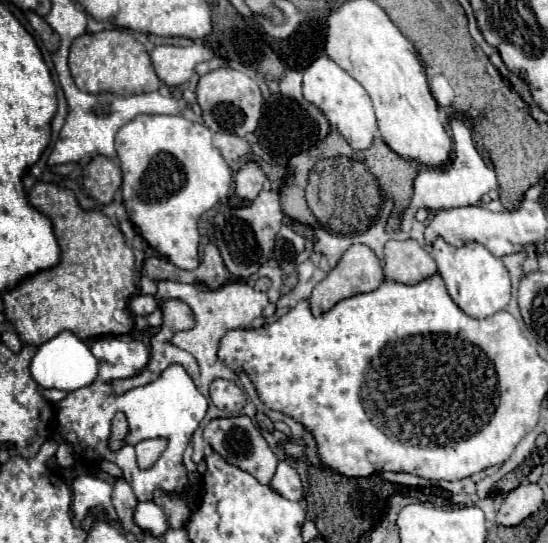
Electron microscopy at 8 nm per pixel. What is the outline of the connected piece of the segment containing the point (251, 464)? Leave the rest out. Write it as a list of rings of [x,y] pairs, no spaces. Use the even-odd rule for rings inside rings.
[[[240,415],[240,417],[226,417],[226,419],[214,419],[206,425],[204,429],[204,439],[210,443],[210,447],[220,453],[228,463],[248,471],[250,475],[254,475],[260,483],[268,485],[276,465],[278,465],[278,457],[272,453],[272,449],[268,447],[268,443],[264,441],[264,437],[260,435],[260,431],[256,429],[256,425],[250,421],[250,417]]]

